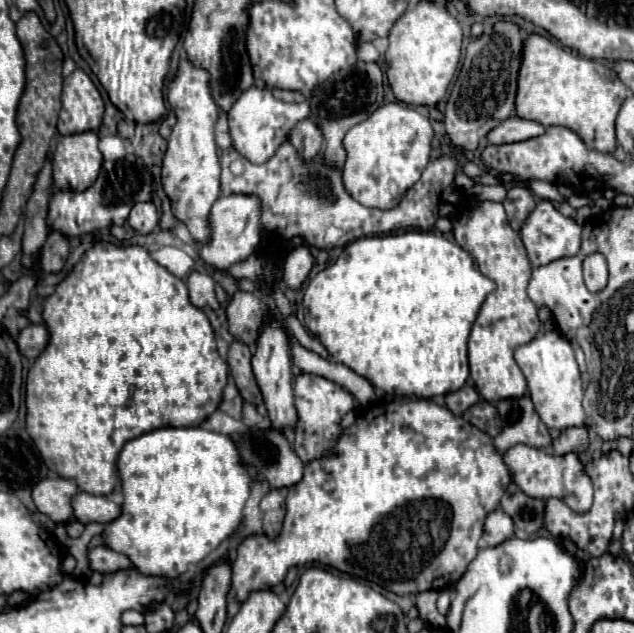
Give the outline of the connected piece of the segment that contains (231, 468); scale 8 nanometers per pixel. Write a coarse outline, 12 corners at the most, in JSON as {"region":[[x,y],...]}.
{"region":[[156,428],[117,460],[104,528],[178,578],[236,532],[252,474],[230,436]]}

